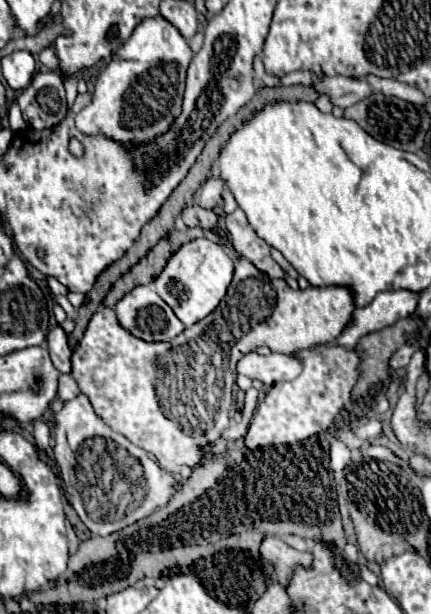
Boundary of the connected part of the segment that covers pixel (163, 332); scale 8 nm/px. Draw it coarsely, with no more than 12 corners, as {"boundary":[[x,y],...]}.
{"boundary":[[149,286],[115,304],[125,330],[147,342],[185,328]]}

